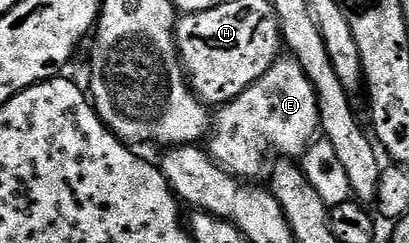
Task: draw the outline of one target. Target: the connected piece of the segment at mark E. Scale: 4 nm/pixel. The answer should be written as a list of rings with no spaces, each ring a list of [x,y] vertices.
[[[280,58],[244,94],[213,113],[208,153],[231,176],[254,182],[262,171],[267,171],[266,155],[270,151],[279,152],[277,155],[282,158],[301,158],[315,143],[321,126],[318,95],[312,82],[308,82],[308,74],[304,74],[300,62]]]

